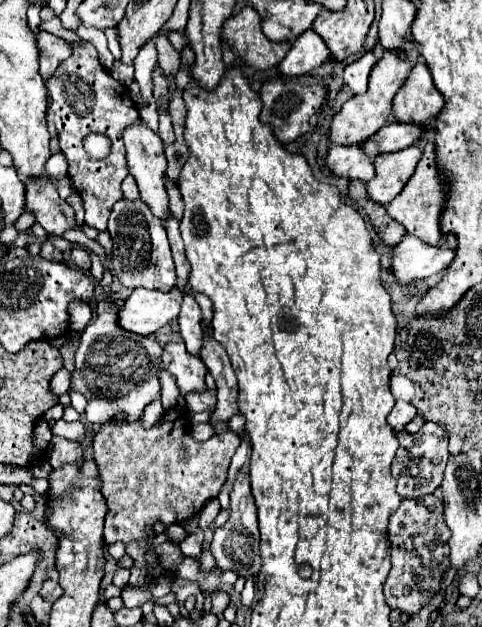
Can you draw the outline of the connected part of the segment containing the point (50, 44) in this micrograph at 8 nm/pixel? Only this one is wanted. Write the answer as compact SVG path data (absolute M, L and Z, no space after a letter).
M40 31L38 33L38 47L42 49L42 57L39 59L40 74L43 77L45 84L48 79L56 71L56 67L72 53L70 51L70 43L52 35L52 33L46 33L46 31Z

